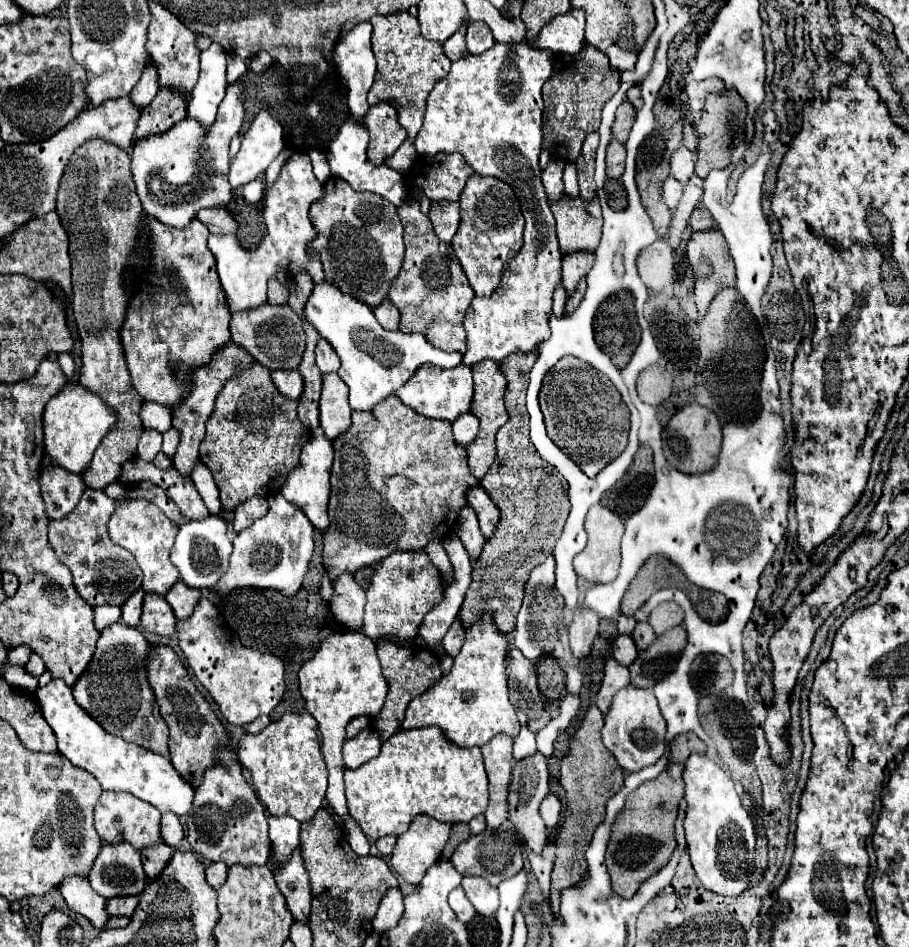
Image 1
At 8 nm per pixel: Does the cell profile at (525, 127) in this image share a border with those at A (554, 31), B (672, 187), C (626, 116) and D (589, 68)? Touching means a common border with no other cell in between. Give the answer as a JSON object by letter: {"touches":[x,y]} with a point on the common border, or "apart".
{"A":{"touches":[539,48]},"B":"apart","C":"apart","D":{"touches":[543,102]}}

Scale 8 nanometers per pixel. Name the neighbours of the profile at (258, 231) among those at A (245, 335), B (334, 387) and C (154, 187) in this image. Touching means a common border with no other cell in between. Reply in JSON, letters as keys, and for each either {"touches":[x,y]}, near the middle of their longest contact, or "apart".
{"A":"apart","B":"apart","C":{"touches":[231,200]}}

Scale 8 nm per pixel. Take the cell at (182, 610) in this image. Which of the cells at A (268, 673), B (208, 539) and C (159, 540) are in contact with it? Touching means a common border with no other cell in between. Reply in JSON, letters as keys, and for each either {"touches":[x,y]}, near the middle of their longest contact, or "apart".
{"A":{"touches":[192,611]},"B":{"touches":[189,586]},"C":{"touches":[171,586]}}

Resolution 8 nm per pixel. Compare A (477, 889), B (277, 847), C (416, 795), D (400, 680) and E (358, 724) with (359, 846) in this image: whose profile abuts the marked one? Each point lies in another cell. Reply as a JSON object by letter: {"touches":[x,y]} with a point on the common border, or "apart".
{"A":"apart","B":"apart","C":{"touches":[348,809]},"D":{"touches":[384,678]},"E":{"touches":[351,720]}}

